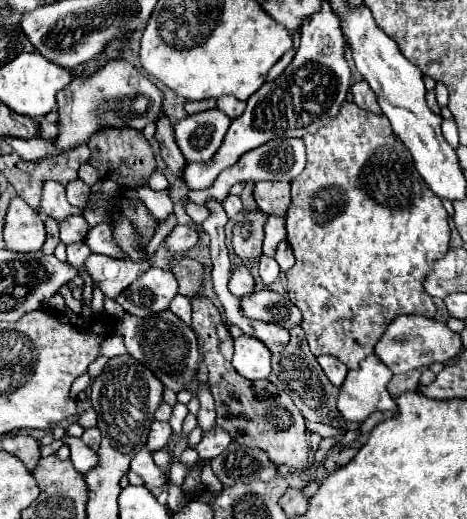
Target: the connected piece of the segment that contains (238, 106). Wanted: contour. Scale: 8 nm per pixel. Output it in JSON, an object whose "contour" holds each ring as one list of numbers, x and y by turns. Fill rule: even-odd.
{"contour":[[228,95,228,97,220,97,220,99,218,99,218,107,220,107,230,119,236,119,238,115,244,113,244,109,246,109,246,101,240,101,240,99]]}

